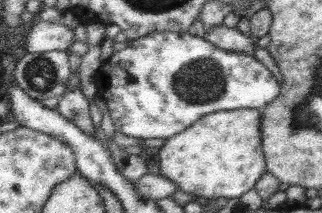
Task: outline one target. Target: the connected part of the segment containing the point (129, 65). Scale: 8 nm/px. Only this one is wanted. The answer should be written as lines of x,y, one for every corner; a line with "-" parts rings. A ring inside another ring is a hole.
153,31
150,35
130,40
126,48
115,51
102,61
93,81
97,95
106,101
116,131
140,140
172,138
204,115
216,111
258,110
281,94
281,84
254,54
224,51
204,37
178,31

